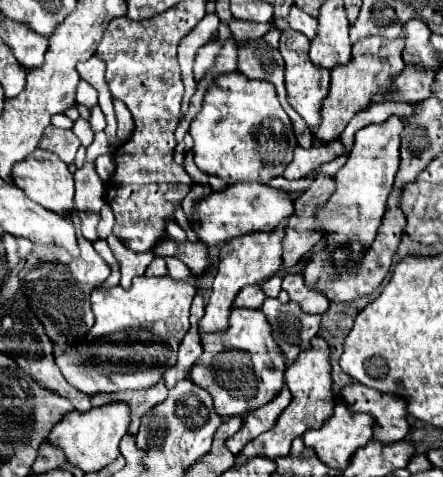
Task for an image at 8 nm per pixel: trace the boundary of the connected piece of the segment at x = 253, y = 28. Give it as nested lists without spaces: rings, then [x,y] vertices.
[[[231,19],[229,21],[229,29],[231,29],[231,35],[235,37],[237,45],[241,45],[241,41],[245,39],[257,39],[257,37],[263,37],[265,33],[271,31],[271,23],[247,23],[247,21],[241,21],[241,19]]]

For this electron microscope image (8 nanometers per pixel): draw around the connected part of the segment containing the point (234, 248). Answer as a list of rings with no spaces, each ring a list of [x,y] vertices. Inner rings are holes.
[[[249,233],[237,239],[231,239],[221,245],[219,267],[213,281],[211,299],[205,307],[205,315],[199,323],[201,333],[215,333],[229,327],[229,313],[233,309],[235,295],[251,283],[273,277],[281,267],[281,235],[265,235],[265,233]],[[265,241],[265,243],[263,243]]]

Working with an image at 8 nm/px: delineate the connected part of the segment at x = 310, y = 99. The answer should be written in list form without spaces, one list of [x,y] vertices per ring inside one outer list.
[[[293,29],[283,31],[281,35],[281,45],[279,51],[285,61],[285,89],[287,89],[287,101],[291,107],[307,121],[311,129],[317,127],[321,121],[321,101],[329,95],[329,81],[331,81],[331,71],[325,71],[325,67],[313,65],[309,59],[309,39]]]

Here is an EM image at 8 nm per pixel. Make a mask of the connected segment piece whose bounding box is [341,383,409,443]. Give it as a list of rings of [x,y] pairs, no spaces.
[[[359,383],[343,387],[341,397],[343,403],[349,405],[353,411],[363,411],[377,419],[377,427],[373,433],[375,441],[393,443],[405,439],[405,435],[409,433],[405,397],[381,393]]]

